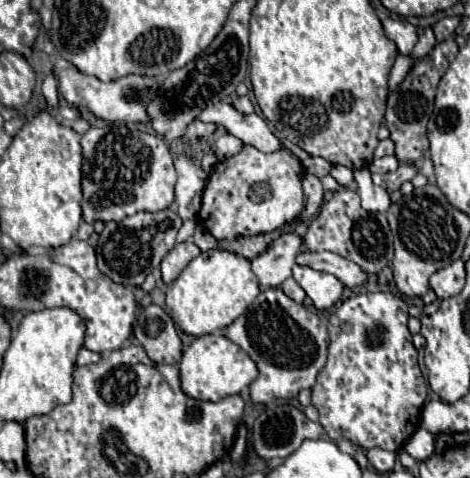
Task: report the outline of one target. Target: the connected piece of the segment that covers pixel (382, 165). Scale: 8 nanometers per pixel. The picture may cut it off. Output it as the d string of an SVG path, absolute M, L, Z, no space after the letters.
M391 155L391 157L381 157L381 159L373 159L369 163L369 171L371 173L389 173L389 171L395 171L397 169L397 159Z

